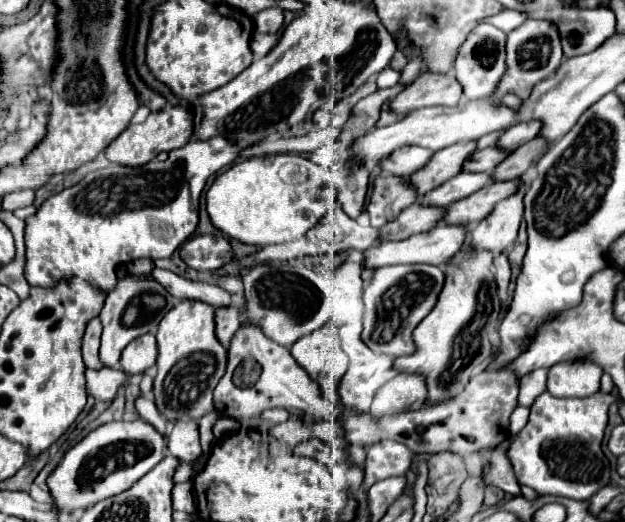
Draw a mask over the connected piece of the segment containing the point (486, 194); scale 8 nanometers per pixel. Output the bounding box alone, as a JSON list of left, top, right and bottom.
[443,182,517,226]

